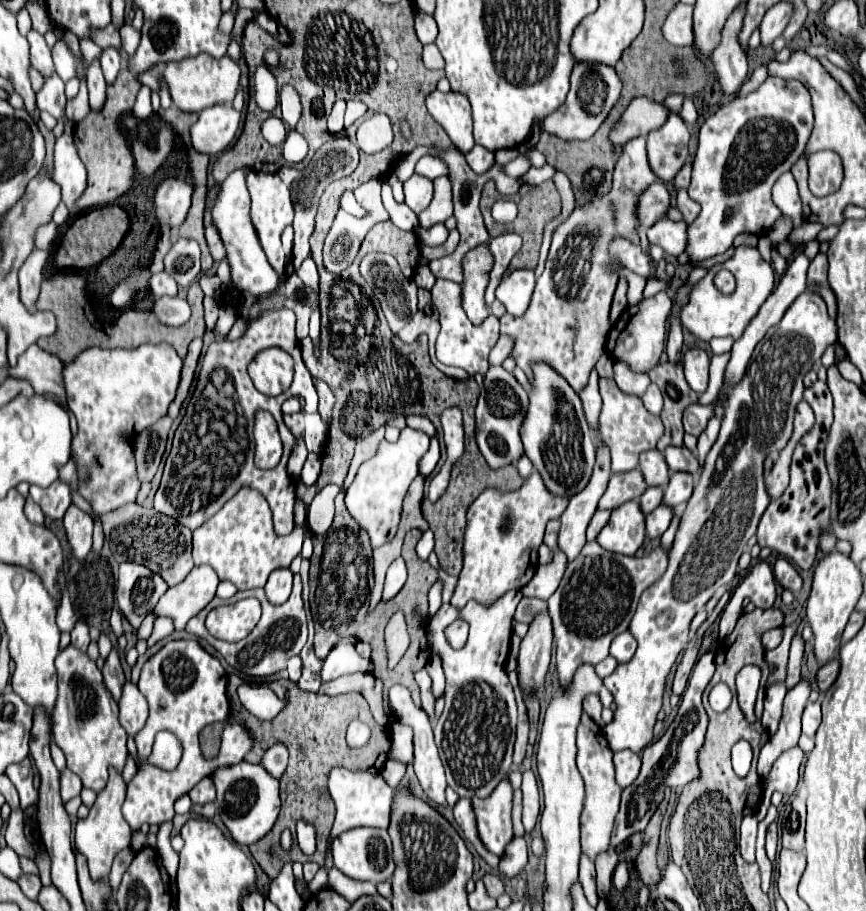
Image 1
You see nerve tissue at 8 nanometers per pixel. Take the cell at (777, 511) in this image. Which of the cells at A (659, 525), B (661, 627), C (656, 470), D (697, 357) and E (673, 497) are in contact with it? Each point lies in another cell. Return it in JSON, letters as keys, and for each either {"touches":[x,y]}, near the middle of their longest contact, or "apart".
{"A":"apart","B":{"touches":[761,517]},"C":"apart","D":"apart","E":"apart"}

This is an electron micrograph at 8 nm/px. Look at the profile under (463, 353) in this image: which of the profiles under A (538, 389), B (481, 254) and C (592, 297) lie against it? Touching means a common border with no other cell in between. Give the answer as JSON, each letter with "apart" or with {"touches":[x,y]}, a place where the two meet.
{"A":"apart","B":{"touches":[465,311]},"C":{"touches":[498,327]}}

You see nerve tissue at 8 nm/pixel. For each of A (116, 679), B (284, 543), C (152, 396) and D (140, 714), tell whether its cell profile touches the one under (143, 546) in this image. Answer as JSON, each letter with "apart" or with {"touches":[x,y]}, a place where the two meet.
{"A":"apart","B":{"touches":[191,544]},"C":{"touches":[116,508]},"D":"apart"}

